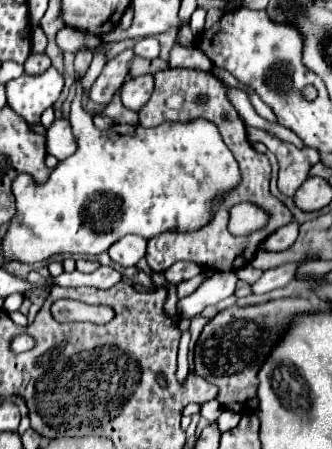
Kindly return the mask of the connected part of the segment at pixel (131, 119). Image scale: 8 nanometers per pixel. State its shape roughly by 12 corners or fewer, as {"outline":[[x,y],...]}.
{"outline":[[119,91],[102,114],[116,123],[136,125],[136,113],[120,103]]}

